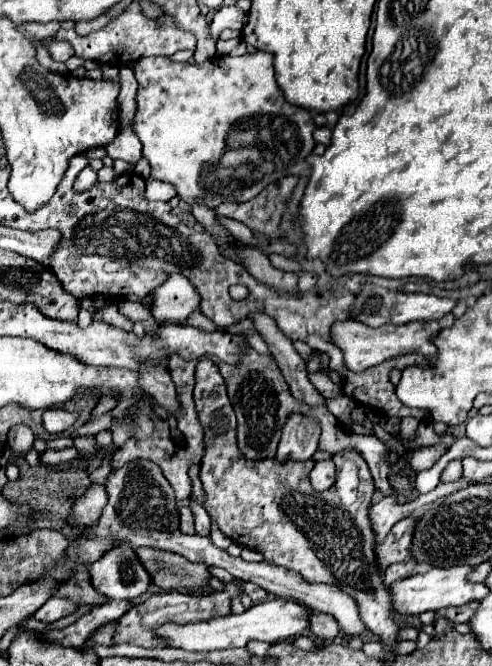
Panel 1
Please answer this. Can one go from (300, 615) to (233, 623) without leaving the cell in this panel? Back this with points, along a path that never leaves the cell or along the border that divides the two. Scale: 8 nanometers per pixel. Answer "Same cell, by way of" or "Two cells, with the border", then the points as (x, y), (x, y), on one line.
Same cell, by way of (281, 613)

